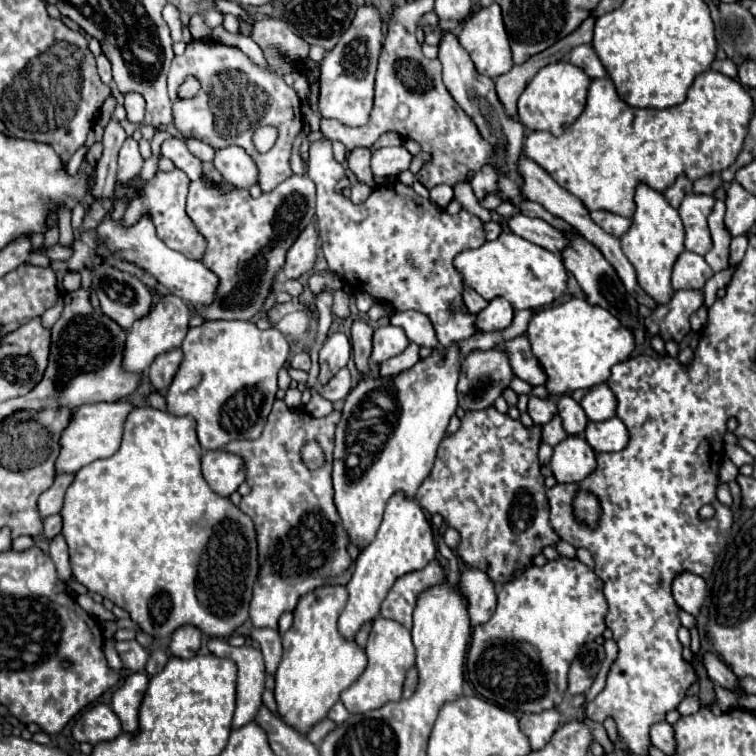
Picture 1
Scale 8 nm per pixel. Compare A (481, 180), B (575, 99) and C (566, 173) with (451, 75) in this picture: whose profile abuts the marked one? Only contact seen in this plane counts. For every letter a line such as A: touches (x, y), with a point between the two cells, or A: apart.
A: touches (498, 183)
B: touches (521, 123)
C: touches (523, 142)

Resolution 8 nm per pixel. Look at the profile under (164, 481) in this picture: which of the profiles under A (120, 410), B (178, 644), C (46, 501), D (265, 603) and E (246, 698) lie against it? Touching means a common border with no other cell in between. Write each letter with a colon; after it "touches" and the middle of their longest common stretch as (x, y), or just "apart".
A: touches (111, 454)
B: touches (186, 625)
C: touches (65, 493)
D: touches (258, 558)
E: touches (218, 637)

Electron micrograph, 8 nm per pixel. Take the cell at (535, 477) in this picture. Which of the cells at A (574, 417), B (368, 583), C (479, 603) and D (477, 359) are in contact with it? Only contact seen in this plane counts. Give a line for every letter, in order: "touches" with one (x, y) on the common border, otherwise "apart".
A: apart
B: touches (421, 506)
C: touches (483, 572)
D: touches (480, 410)

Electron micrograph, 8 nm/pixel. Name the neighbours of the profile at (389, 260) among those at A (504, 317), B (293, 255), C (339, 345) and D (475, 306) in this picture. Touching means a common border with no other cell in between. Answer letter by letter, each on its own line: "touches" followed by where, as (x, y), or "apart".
A: touches (473, 323)
B: touches (319, 235)
C: apart
D: touches (463, 303)

